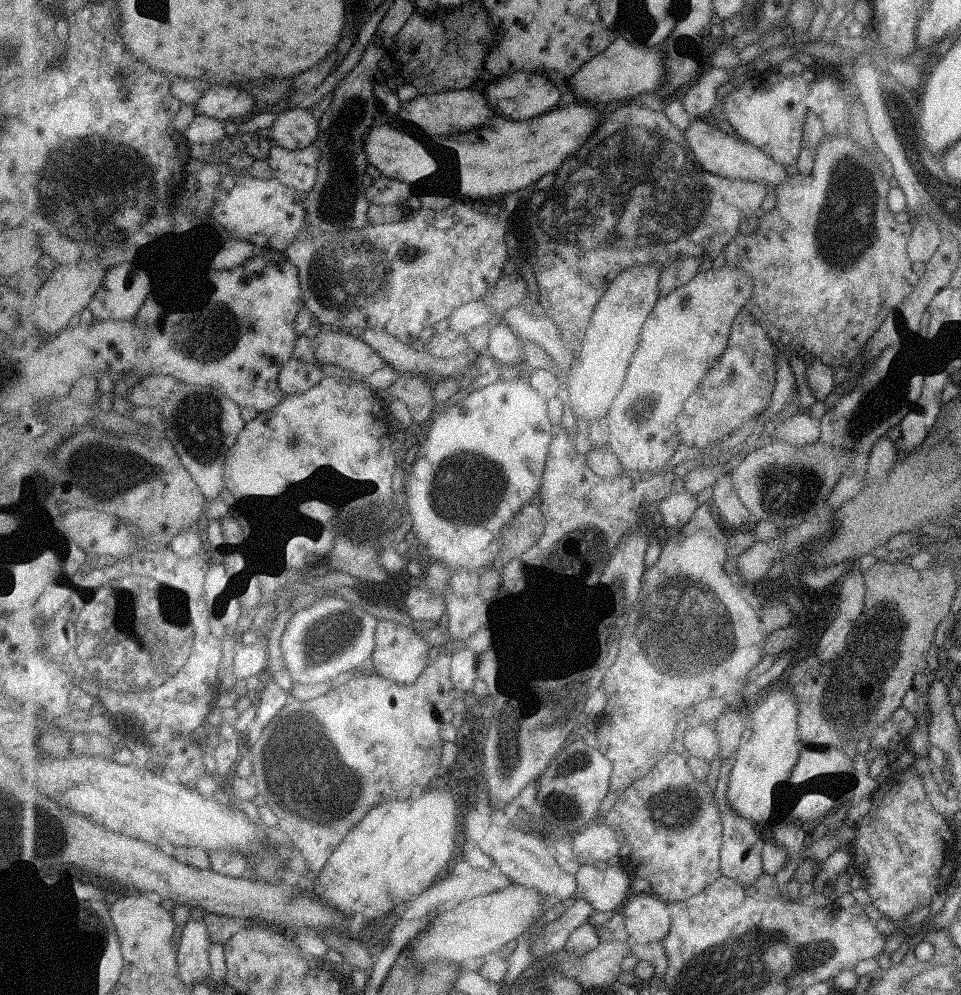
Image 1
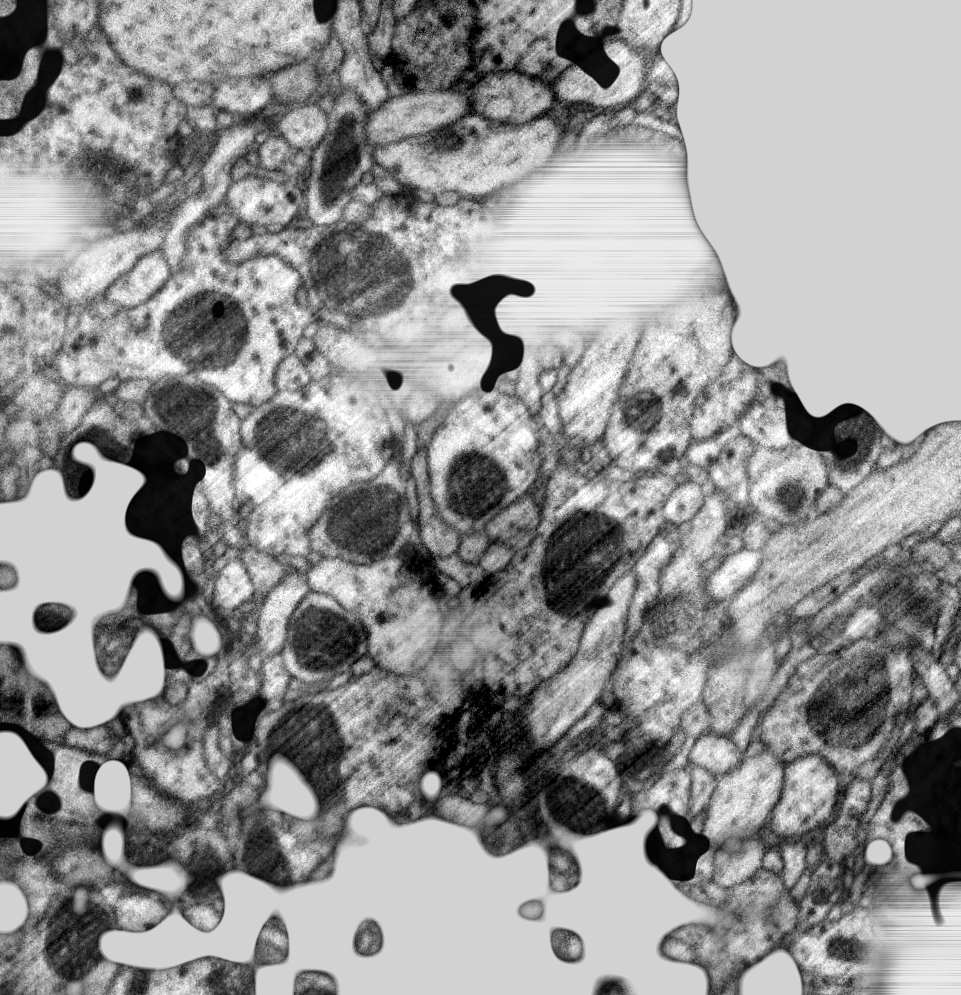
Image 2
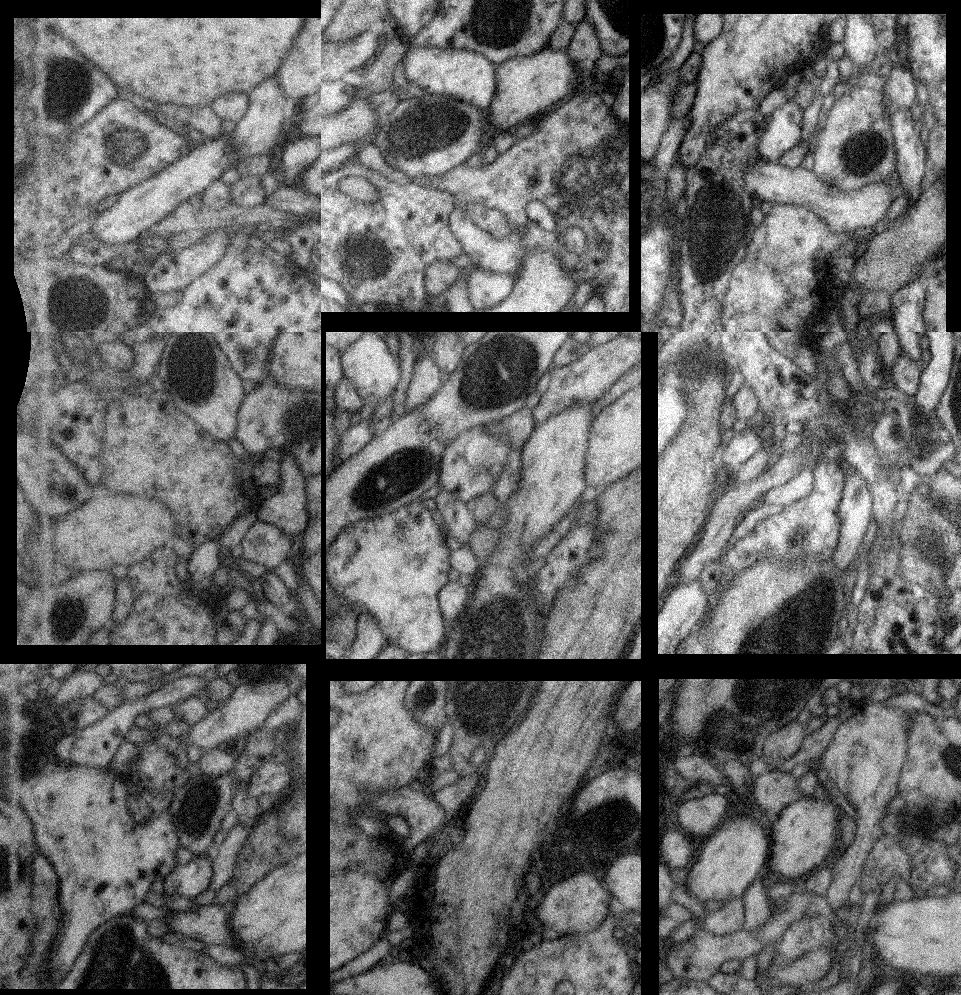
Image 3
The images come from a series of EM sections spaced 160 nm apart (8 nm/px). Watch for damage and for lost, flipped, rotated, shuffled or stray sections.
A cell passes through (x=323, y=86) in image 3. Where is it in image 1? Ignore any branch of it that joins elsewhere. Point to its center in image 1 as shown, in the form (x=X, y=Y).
(x=297, y=128)

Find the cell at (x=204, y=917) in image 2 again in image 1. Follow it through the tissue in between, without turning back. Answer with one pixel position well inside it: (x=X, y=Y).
(x=194, y=958)

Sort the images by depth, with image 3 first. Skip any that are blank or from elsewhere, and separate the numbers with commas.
3, 2, 1

